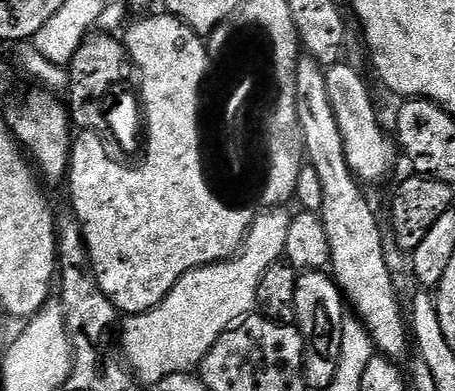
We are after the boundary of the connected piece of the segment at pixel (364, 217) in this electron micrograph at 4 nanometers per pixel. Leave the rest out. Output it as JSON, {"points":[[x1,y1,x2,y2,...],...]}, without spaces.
{"points":[[310,56,300,57,295,73,295,95,297,96,297,120,301,120,303,133,303,148,306,161,317,172,321,179,323,198,321,208,317,212,325,224,325,232,329,235,331,245,330,273,335,283,343,291,346,301,357,315,360,322,367,327,375,342,375,349,380,355,402,359,402,354,409,350,409,322,405,317,405,310,399,307,399,294,395,291,396,279,389,272,385,264,383,251,384,231,379,231,379,218,371,207,369,199,363,195,364,187,355,173,349,168,349,160,345,160,345,144,341,140,341,128,337,128,337,116,333,116,333,104,329,104,329,88,325,88,326,69,317,59]]}

